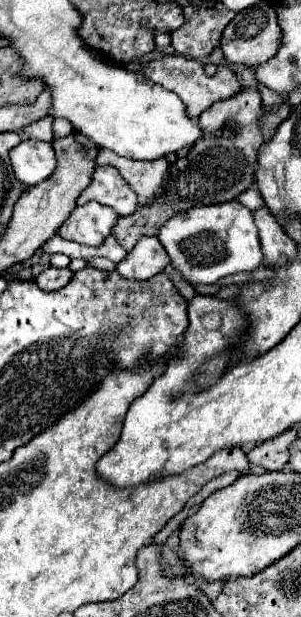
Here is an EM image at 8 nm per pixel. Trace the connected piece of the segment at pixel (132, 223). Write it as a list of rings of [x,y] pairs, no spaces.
[[[244,88],[240,94],[212,104],[198,118],[198,126],[202,128],[202,138],[190,148],[188,156],[176,158],[174,164],[168,166],[166,180],[162,182],[162,190],[152,200],[152,206],[138,206],[128,216],[120,216],[112,228],[112,236],[124,246],[128,252],[140,236],[158,236],[158,230],[164,222],[174,218],[178,212],[186,212],[192,206],[204,204],[220,204],[238,198],[246,188],[254,182],[254,170],[258,162],[258,150],[264,140],[258,128],[258,118],[262,112],[262,98],[256,88]]]

